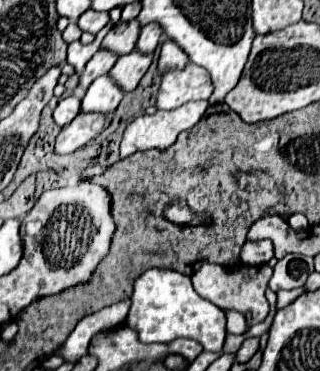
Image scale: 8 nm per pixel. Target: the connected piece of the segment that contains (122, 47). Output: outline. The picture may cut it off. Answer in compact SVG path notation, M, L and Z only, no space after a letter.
M130 20L130 22L118 22L104 38L102 48L104 50L116 50L120 56L128 54L136 48L140 36L140 22Z

